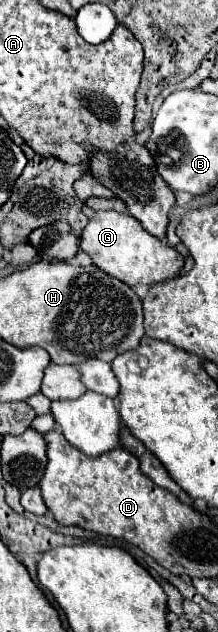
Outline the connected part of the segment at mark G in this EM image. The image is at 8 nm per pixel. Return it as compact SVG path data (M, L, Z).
M115 210L107 212L95 212L95 216L89 220L85 230L81 232L81 250L87 252L97 268L107 272L109 276L119 278L121 282L135 286L135 284L157 284L169 278L177 278L185 260L183 256L167 246L163 240L147 234L135 218L129 214L121 214Z

